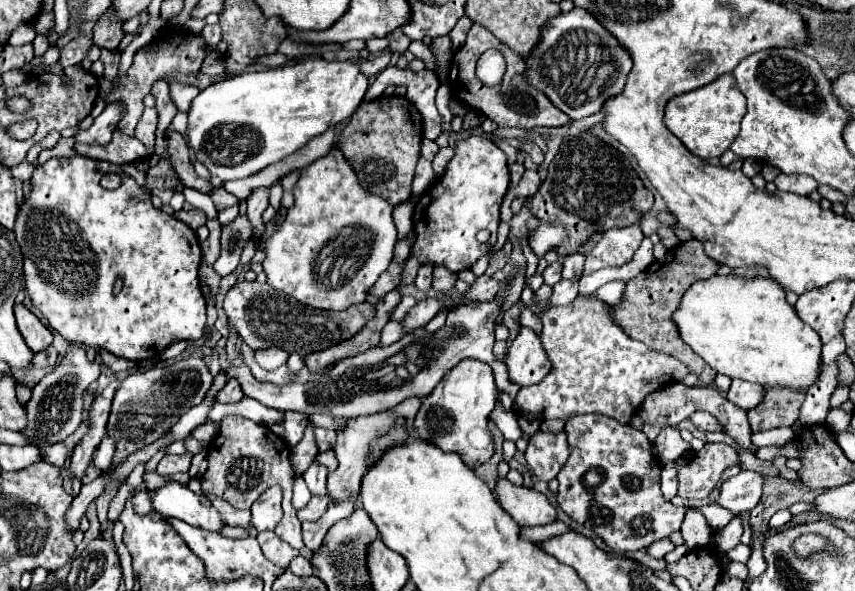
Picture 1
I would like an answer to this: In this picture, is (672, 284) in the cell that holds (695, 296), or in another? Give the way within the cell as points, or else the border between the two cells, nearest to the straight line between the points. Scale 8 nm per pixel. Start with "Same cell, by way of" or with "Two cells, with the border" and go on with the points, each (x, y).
Two cells, with the border (717, 273), (706, 280), (695, 282), (683, 294), (681, 303), (672, 317), (681, 338), (693, 351)

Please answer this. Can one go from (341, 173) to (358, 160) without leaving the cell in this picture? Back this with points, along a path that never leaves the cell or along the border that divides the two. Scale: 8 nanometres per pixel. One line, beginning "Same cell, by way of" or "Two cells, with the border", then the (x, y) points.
Two cells, with the border (336, 147), (345, 155), (349, 166), (357, 175), (359, 184), (369, 194), (383, 198), (383, 200), (386, 200), (394, 207)

